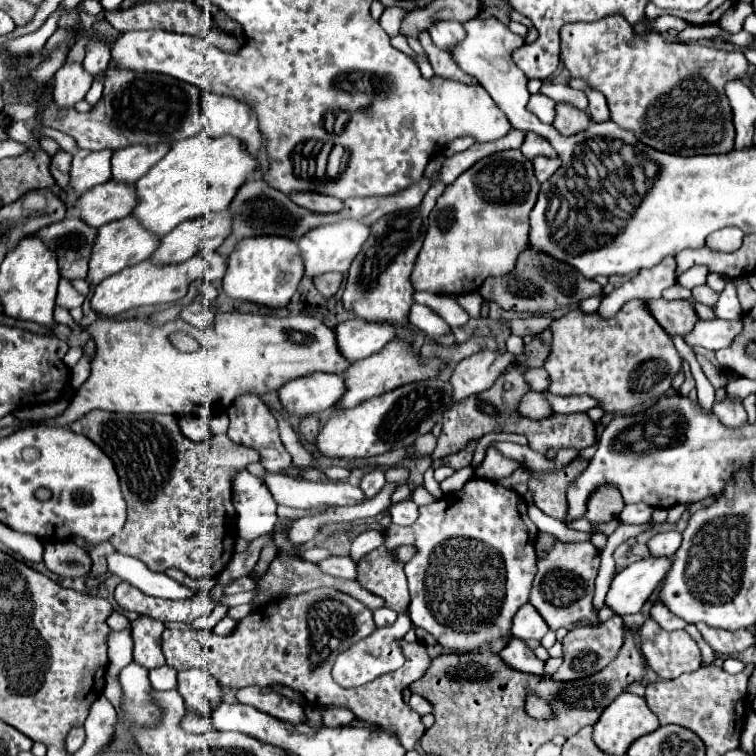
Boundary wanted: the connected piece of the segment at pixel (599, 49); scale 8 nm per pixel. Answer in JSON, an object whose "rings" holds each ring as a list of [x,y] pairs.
{"rings":[[[609,15],[595,23],[569,23],[561,29],[561,63],[571,77],[583,79],[587,87],[605,95],[611,121],[621,129],[633,131],[635,137],[663,153],[701,155],[725,153],[733,149],[735,125],[725,85],[747,75],[749,63],[741,51],[723,51],[697,43],[671,43],[663,35],[635,35],[621,15]]]}

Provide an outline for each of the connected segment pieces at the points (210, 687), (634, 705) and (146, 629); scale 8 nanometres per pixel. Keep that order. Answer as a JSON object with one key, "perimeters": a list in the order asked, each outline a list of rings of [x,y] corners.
{"perimeters":[[[[189,669],[181,671],[177,677],[177,691],[185,699],[185,705],[189,709],[195,709],[201,717],[209,717],[209,711],[221,703],[221,687],[211,677],[205,675],[205,671]]],[[[623,691],[609,707],[605,707],[605,711],[601,713],[601,717],[597,719],[597,723],[593,725],[593,741],[597,743],[599,749],[603,749],[609,755],[623,755],[627,751],[627,747],[639,739],[641,735],[647,735],[651,731],[655,731],[659,727],[659,719],[657,715],[647,707],[645,697],[639,697],[635,693]]],[[[137,619],[133,621],[133,661],[147,671],[165,665],[165,657],[161,651],[161,633],[163,623],[157,623],[155,619]]]]}

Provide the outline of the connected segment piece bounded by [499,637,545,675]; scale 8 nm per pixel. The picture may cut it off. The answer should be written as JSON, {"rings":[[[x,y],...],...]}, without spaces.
{"rings":[[[513,637],[499,655],[501,655],[501,659],[505,659],[505,663],[509,667],[513,667],[517,671],[525,671],[525,673],[533,673],[533,675],[545,673],[545,661],[537,659],[535,653],[521,639]]]}

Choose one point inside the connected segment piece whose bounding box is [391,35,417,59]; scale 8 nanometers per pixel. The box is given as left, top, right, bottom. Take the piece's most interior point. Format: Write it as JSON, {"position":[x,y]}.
{"position":[399,42]}

